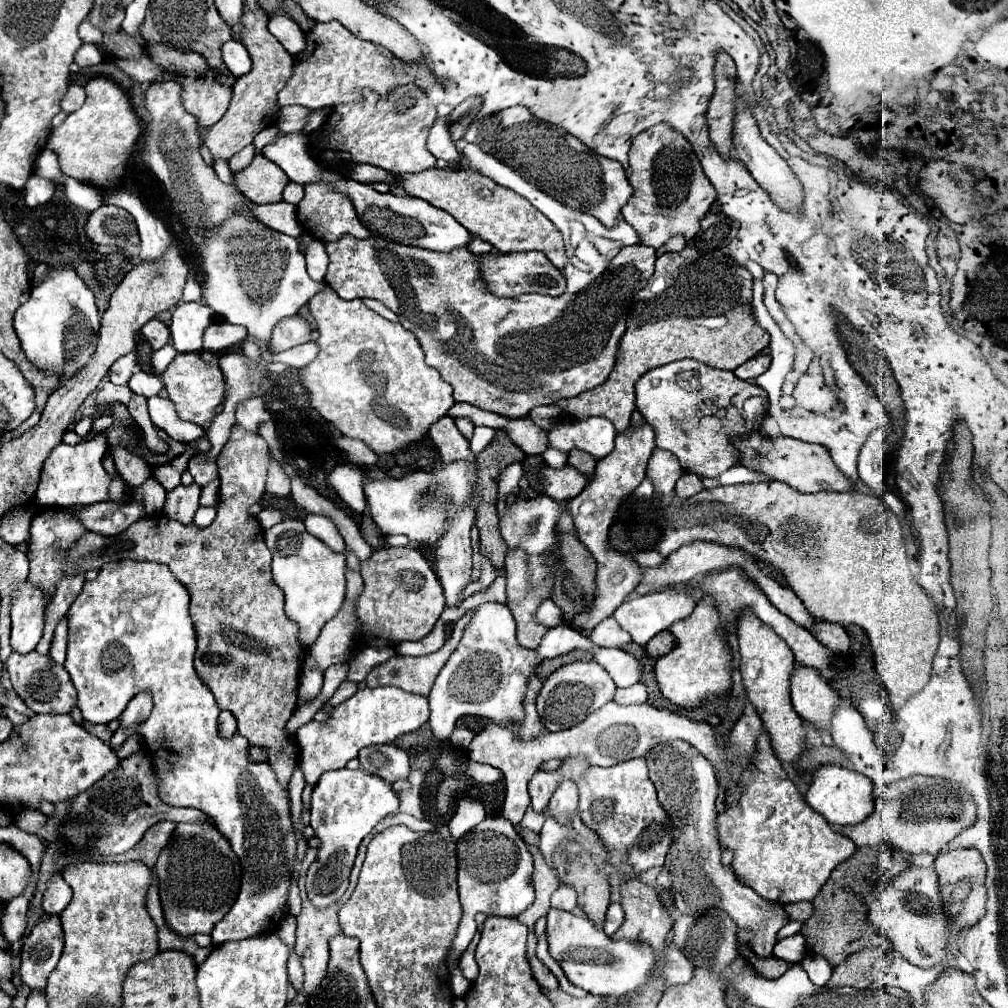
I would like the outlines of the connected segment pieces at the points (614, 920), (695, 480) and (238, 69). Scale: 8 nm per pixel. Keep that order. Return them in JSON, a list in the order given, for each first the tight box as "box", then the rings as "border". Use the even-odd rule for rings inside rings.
[{"box":[603,904,625,936],"border":[[[611,904],[611,906],[609,906],[609,910],[607,910],[605,926],[603,926],[605,934],[607,934],[607,936],[613,936],[613,934],[615,934],[615,930],[623,924],[623,920],[625,920],[625,914],[623,914],[621,904]]]},{"box":[675,474,703,500],"border":[[[683,474],[679,480],[677,480],[677,486],[675,486],[675,495],[682,500],[690,498],[691,496],[701,492],[703,486],[701,486],[701,480],[697,474]]]},{"box":[221,40,253,76],"border":[[[229,40],[223,44],[221,48],[223,52],[223,62],[227,64],[227,68],[231,70],[233,76],[245,76],[251,72],[253,64],[251,64],[251,56],[249,52],[245,52],[245,46],[237,40]]]}]

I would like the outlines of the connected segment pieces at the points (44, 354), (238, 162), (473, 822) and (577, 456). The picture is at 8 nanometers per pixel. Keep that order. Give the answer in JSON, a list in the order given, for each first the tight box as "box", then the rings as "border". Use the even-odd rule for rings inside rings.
[{"box":[15,268,99,380],"border":[[[73,268],[51,270],[49,276],[31,290],[31,298],[15,312],[15,332],[21,340],[21,350],[45,376],[69,380],[77,376],[93,356],[99,336],[99,312],[93,292],[75,274]]]},{"box":[229,144,255,172],"border":[[[249,144],[249,146],[245,146],[241,152],[237,152],[231,160],[229,160],[229,166],[231,166],[231,170],[233,172],[237,172],[237,170],[243,170],[251,160],[253,160],[253,154],[255,154],[255,146],[253,144]]]},{"box":[449,796,485,838],"border":[[[465,796],[457,802],[457,808],[449,820],[449,832],[453,838],[467,834],[485,818],[485,806],[473,796]]]},{"box":[567,448,595,476],"border":[[[573,448],[573,450],[569,452],[567,464],[575,464],[577,470],[583,470],[585,474],[591,476],[591,474],[593,474],[593,468],[595,468],[595,458],[593,458],[591,454],[579,450],[579,448]]]}]

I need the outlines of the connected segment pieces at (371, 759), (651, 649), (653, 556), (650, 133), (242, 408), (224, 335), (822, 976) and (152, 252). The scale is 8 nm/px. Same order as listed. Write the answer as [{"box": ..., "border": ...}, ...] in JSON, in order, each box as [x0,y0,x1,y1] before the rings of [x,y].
[{"box":[357,744,409,784],"border":[[[395,744],[367,746],[359,752],[357,758],[365,772],[383,778],[387,784],[409,776],[409,756]]]},{"box":[645,632,675,660],"border":[[[661,632],[661,634],[657,634],[655,638],[651,638],[651,640],[647,642],[645,652],[647,652],[649,658],[657,660],[657,658],[661,658],[663,654],[667,654],[667,652],[673,648],[673,644],[675,644],[673,636],[671,636],[669,632]]]},{"box":[631,550,663,568],"border":[[[641,550],[641,552],[633,552],[631,558],[641,566],[641,568],[647,568],[647,566],[659,566],[663,562],[661,554],[655,552],[655,550]]]},{"box":[623,124,715,250],"border":[[[657,124],[633,140],[629,150],[629,182],[633,196],[623,208],[623,218],[635,228],[641,244],[655,250],[677,234],[693,240],[700,231],[701,220],[715,202],[713,186],[705,178],[691,144],[665,124]]]},{"box":[235,398,271,432],"border":[[[249,398],[241,402],[235,410],[235,416],[237,416],[237,424],[241,424],[245,430],[251,430],[251,432],[257,432],[259,424],[271,418],[261,398]]]},{"box":[203,322,247,352],"border":[[[229,322],[221,324],[211,324],[203,332],[203,350],[207,352],[219,352],[223,348],[229,348],[237,342],[241,342],[247,336],[245,328],[239,328]]]},{"box":[801,956,831,986],"border":[[[807,956],[801,966],[805,968],[809,980],[815,984],[815,986],[825,986],[827,980],[831,978],[831,966],[825,958],[821,956]]]},{"box":[105,190,173,262],"border":[[[119,190],[107,196],[105,204],[121,206],[135,218],[141,236],[139,256],[143,262],[157,262],[167,252],[167,248],[173,242],[173,236],[169,234],[165,224],[153,212],[149,212],[149,208],[139,200],[139,196]]]}]

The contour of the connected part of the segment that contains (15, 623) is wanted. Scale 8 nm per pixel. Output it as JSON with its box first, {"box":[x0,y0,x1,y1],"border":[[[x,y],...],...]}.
{"box":[11,582,49,654],"border":[[[21,582],[13,588],[13,608],[11,608],[11,648],[17,654],[27,654],[31,650],[35,650],[41,632],[43,632],[43,610],[45,604],[49,602],[43,592],[35,586],[29,586],[29,582]]]}

